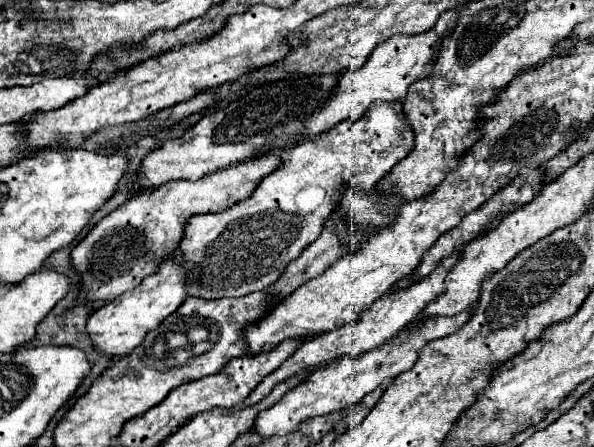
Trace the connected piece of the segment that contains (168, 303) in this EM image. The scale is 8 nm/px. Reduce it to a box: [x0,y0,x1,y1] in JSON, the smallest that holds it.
[86,253,188,359]

